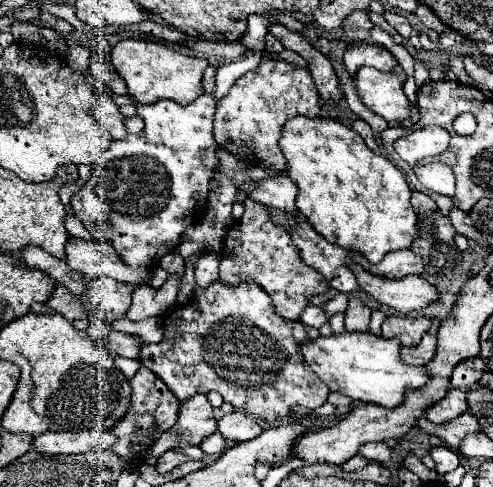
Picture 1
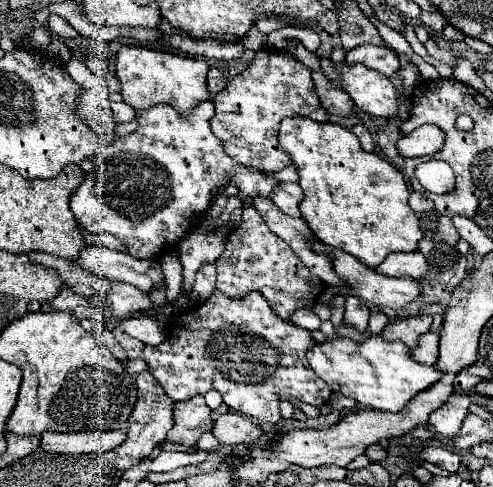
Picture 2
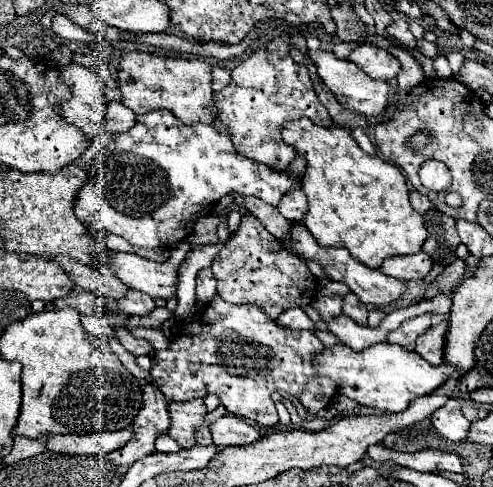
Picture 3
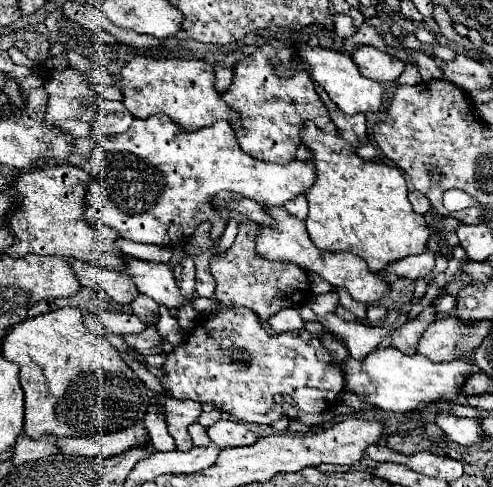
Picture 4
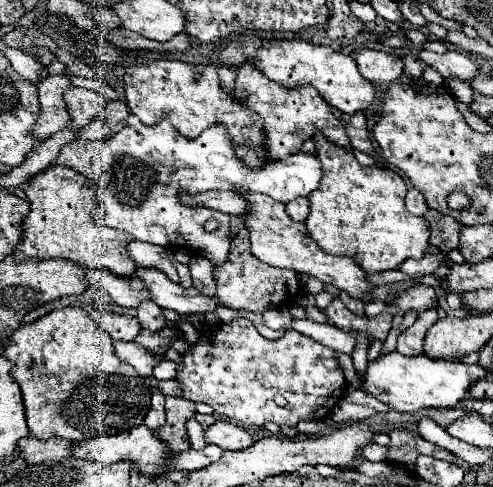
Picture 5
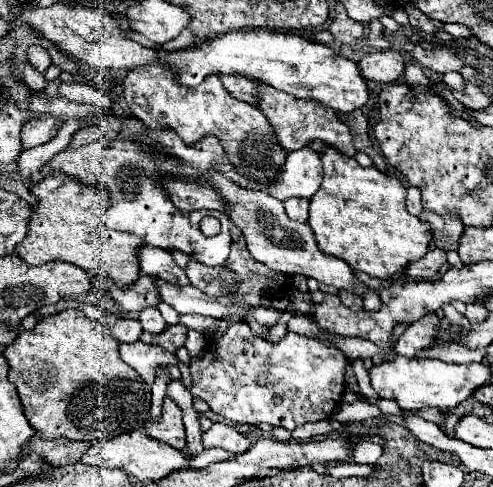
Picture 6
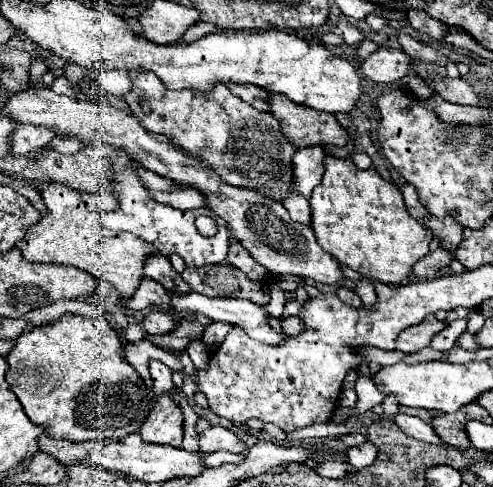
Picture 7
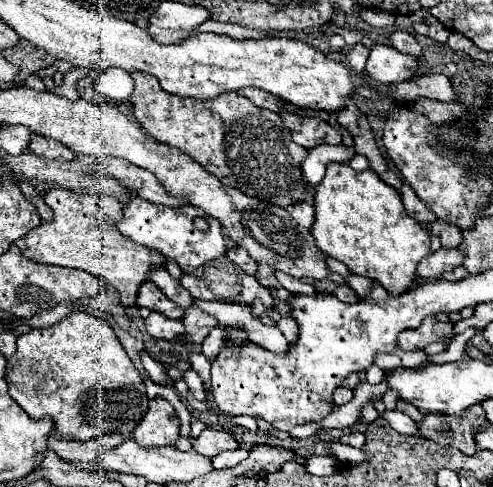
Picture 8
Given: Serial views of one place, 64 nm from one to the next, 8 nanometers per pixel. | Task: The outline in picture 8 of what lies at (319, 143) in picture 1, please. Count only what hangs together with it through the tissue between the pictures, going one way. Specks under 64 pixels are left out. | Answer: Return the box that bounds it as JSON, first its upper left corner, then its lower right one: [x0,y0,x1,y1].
[310,162,430,296]

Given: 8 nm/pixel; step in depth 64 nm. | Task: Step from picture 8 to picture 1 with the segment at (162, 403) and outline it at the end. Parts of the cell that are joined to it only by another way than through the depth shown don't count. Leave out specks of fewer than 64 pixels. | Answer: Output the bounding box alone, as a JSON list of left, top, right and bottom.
[146,394,216,464]

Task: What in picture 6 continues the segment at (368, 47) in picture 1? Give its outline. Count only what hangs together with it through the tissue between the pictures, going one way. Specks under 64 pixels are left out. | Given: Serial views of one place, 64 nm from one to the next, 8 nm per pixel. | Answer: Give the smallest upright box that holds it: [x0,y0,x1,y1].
[358,50,404,84]

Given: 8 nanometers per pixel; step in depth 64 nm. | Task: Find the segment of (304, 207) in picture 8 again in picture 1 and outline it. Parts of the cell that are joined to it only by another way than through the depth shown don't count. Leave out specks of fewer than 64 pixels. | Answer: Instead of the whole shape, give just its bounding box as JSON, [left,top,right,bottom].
[250,176,298,212]

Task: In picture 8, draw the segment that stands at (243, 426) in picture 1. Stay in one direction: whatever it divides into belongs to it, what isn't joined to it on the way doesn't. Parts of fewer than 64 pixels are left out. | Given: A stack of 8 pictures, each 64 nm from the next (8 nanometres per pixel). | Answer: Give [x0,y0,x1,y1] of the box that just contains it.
[194,428,238,456]

